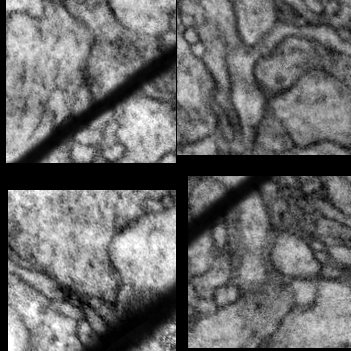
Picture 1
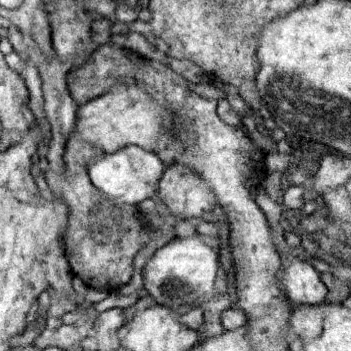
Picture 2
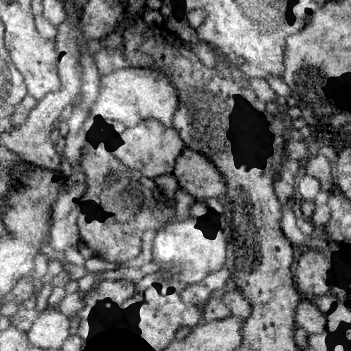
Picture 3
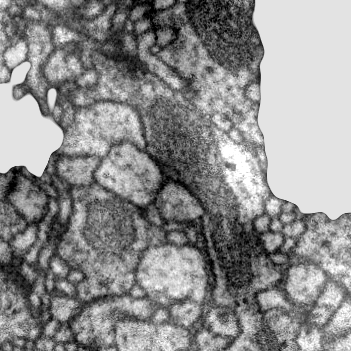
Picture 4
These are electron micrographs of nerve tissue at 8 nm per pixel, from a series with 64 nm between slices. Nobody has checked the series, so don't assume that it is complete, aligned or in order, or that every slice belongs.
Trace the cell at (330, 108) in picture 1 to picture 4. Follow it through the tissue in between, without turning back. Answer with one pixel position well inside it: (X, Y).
(104, 124)

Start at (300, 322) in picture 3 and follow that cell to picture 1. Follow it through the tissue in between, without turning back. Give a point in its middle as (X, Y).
(304, 290)

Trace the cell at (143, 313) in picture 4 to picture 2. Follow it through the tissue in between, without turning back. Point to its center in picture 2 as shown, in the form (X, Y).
(106, 327)

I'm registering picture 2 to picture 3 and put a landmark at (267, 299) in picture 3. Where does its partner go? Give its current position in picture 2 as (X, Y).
(261, 313)

